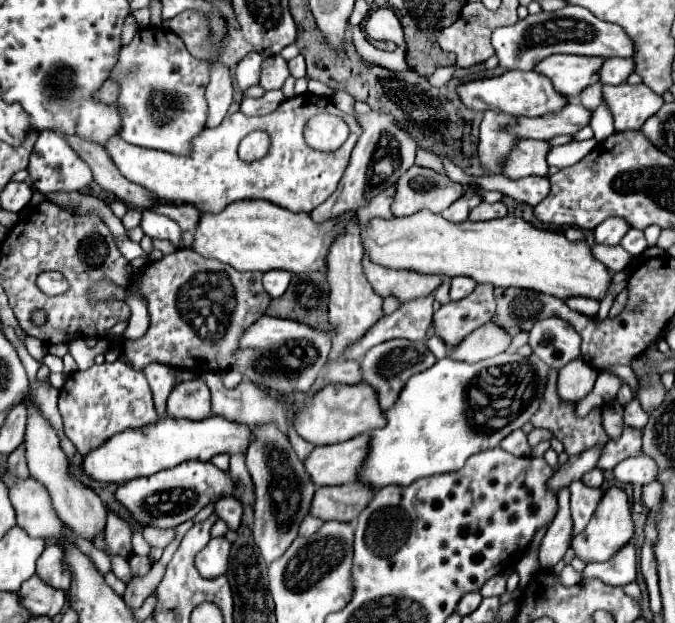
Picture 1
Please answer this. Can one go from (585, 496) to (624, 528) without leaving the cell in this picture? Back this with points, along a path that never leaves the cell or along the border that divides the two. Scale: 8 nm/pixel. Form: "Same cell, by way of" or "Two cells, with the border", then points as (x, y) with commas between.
Two cells, with the border (572, 536), (581, 534), (590, 522), (590, 519), (593, 518), (594, 511), (597, 510), (598, 503), (602, 499), (604, 487)

